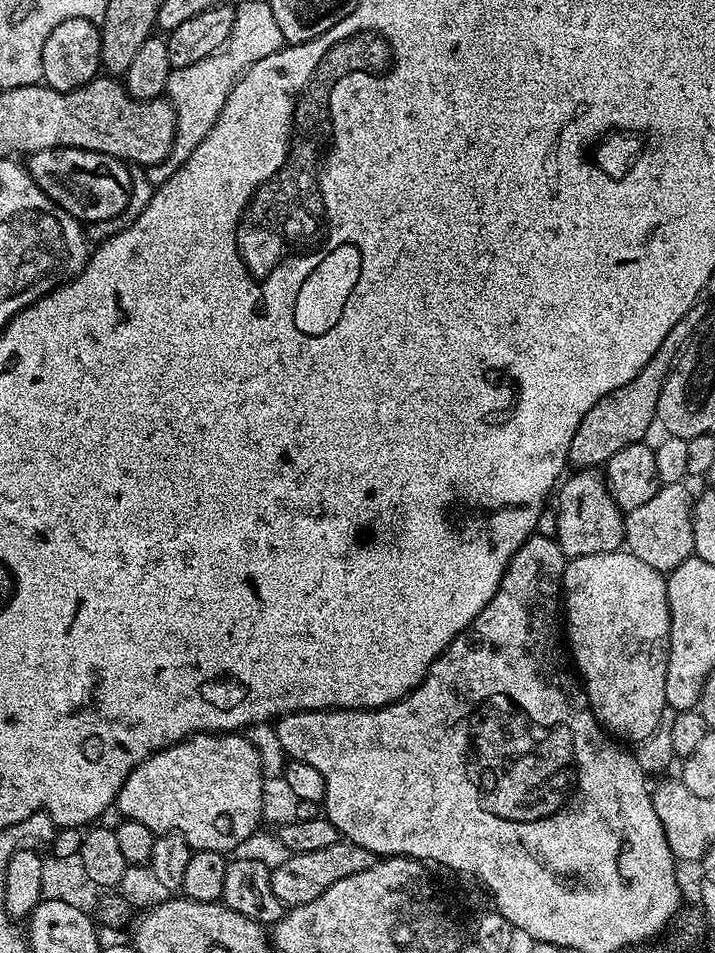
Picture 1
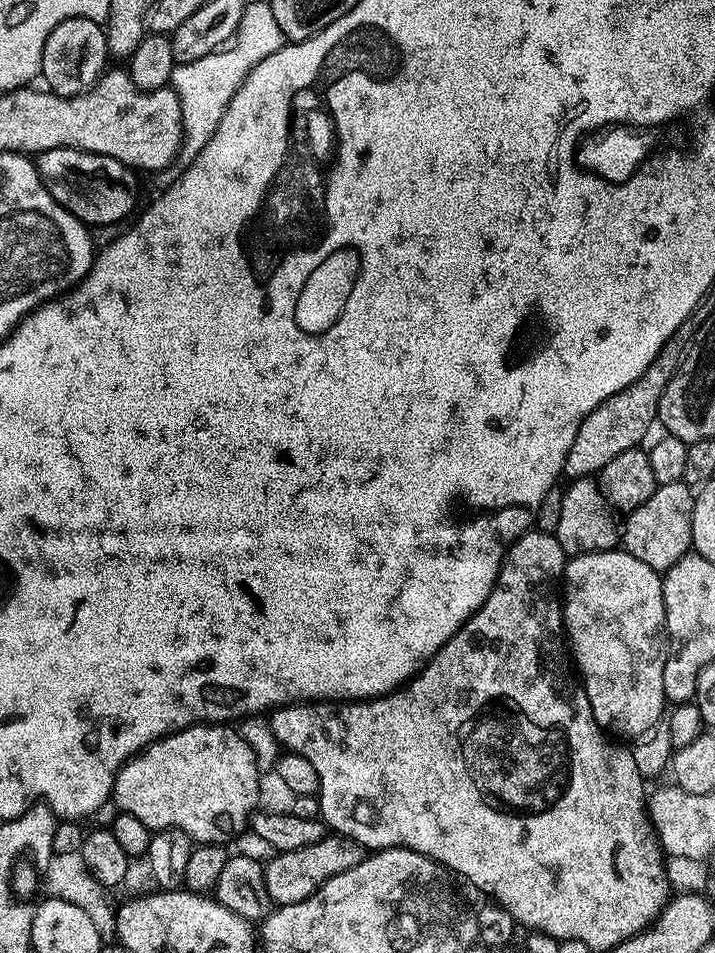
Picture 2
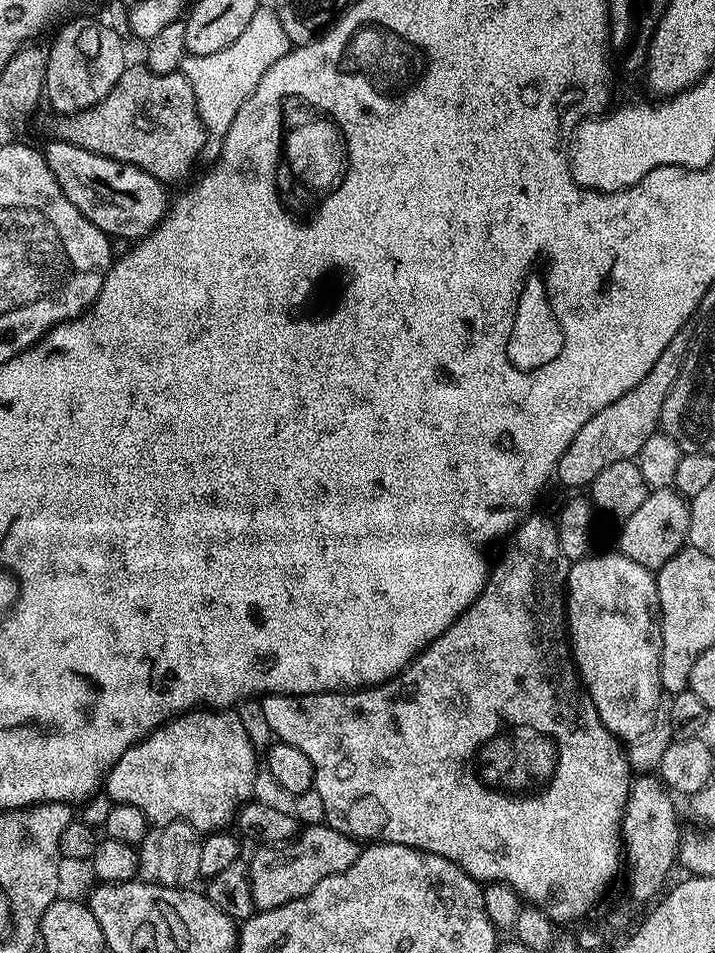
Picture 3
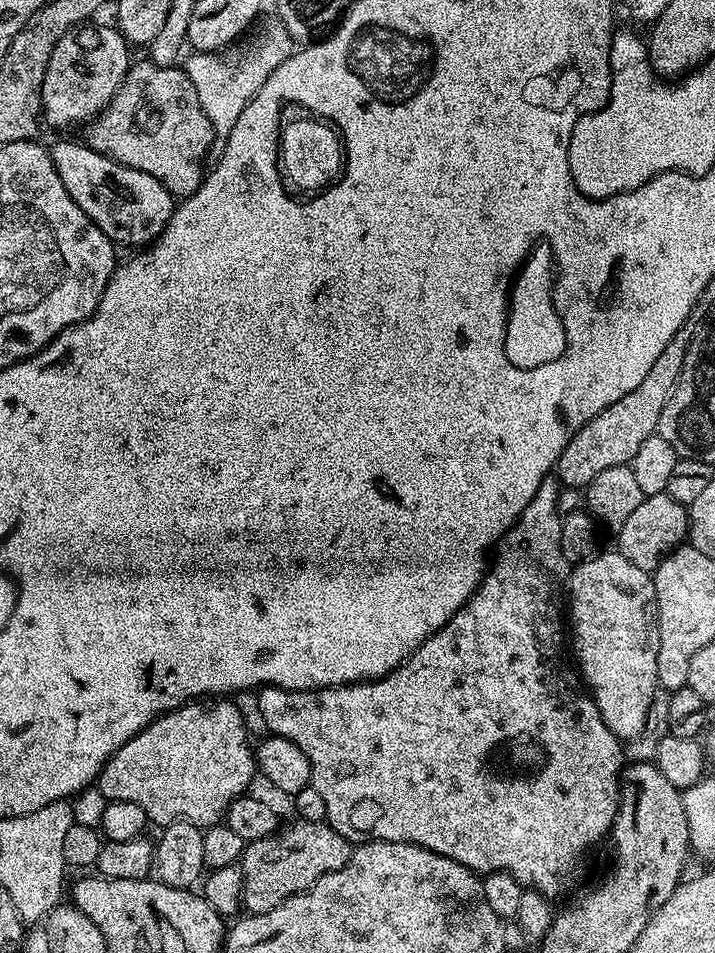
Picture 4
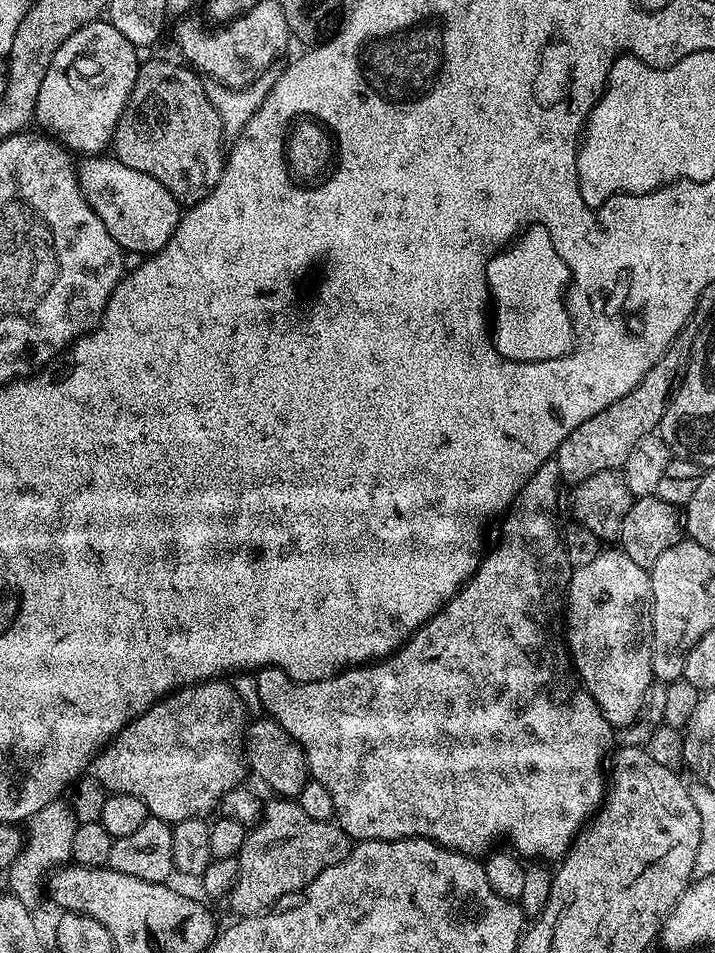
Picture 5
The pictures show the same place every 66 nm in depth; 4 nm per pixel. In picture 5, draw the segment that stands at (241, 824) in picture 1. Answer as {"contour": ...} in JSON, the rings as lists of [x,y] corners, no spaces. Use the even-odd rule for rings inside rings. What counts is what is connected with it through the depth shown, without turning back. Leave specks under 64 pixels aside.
{"contour":[[[217,678],[215,680],[203,680],[200,684],[189,684],[187,688],[178,688],[175,692],[159,700],[154,706],[150,706],[138,718],[134,718],[123,728],[112,741],[104,745],[96,753],[91,765],[91,775],[96,777],[105,792],[111,794],[134,794],[146,805],[149,817],[157,820],[164,820],[168,824],[174,825],[179,820],[194,820],[207,817],[207,812],[215,813],[220,807],[220,799],[230,790],[241,787],[242,781],[246,776],[246,713],[238,694],[232,688],[227,679]]]}

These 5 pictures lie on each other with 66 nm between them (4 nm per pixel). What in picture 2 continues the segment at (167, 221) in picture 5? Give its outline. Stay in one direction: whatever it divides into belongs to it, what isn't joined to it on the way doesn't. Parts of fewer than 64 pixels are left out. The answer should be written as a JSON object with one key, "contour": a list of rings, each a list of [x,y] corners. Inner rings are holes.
{"contour":[[[51,148],[39,153],[35,161],[46,190],[50,190],[59,204],[70,210],[70,214],[89,226],[116,224],[126,219],[132,211],[137,211],[136,199],[140,196],[137,173],[114,158],[79,152],[73,148]]]}

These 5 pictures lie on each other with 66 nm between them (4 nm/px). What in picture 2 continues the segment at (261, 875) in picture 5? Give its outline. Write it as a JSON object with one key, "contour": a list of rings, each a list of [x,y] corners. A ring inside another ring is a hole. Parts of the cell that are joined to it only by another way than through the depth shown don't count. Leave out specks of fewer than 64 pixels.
{"contour":[[[326,834],[312,846],[302,846],[302,850],[276,852],[264,864],[264,890],[272,900],[273,905],[293,904],[310,898],[334,874],[346,874],[353,866],[358,866],[366,855],[363,844],[349,836]]]}

